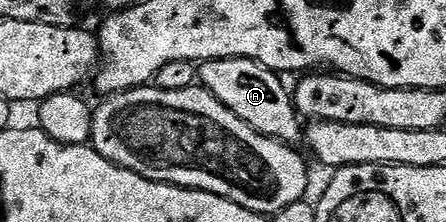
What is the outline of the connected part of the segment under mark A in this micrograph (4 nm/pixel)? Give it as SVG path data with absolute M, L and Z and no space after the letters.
M229 57L223 61L204 61L198 65L198 81L201 88L208 90L228 111L235 113L244 123L248 123L257 133L287 143L301 142L304 125L294 108L291 90L281 76L273 69L266 69L258 61L243 57Z

